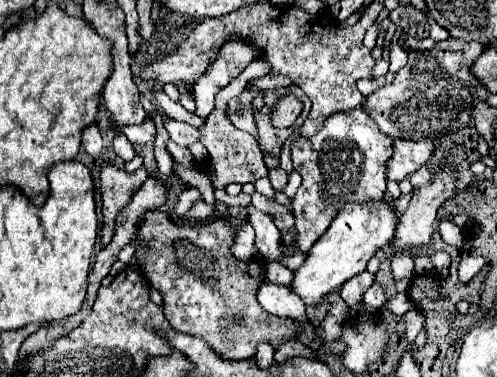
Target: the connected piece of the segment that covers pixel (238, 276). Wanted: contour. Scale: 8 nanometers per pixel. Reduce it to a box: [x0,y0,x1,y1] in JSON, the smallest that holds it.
[136,211,298,359]

